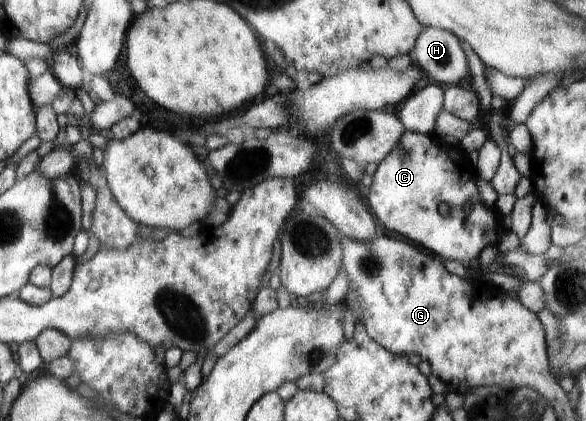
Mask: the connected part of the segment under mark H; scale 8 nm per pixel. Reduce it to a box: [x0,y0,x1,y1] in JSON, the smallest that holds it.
[414,27,471,86]

